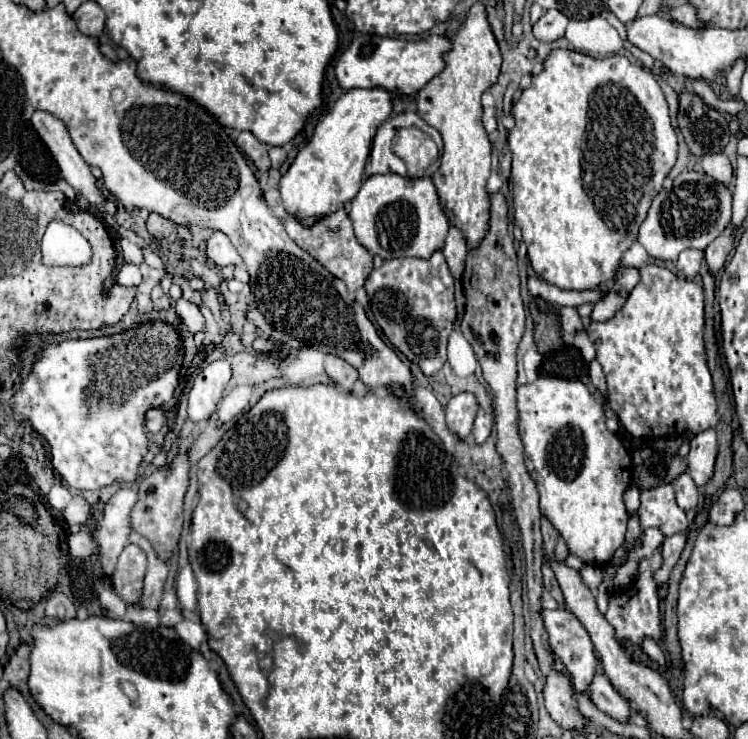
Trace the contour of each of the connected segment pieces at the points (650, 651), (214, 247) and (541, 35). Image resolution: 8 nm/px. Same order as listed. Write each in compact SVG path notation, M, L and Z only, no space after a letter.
M644 637L644 639L642 639L642 649L644 649L644 653L646 653L652 661L656 661L656 663L660 665L660 669L666 669L666 657L664 657L662 649L656 645L654 639Z
M214 231L214 235L208 239L206 255L208 255L208 259L210 259L214 265L218 265L218 267L236 265L236 263L242 261L240 253L236 251L236 247L234 247L232 241L228 239L228 235L224 235L222 231Z
M550 9L534 25L534 37L540 41L556 41L564 37L566 27L568 27L568 17L562 15L558 9Z

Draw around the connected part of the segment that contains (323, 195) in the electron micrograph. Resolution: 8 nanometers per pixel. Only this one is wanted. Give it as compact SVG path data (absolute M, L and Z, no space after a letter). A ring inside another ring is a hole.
M382 87L344 91L330 113L316 125L310 143L298 151L294 163L280 179L280 195L290 215L298 215L302 223L314 223L314 219L346 205L360 191L372 139L376 129L392 115L394 97L396 93Z

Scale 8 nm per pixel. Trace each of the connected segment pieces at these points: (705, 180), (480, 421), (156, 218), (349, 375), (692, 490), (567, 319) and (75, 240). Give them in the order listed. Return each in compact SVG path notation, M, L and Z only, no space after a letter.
M682 171L674 179L672 193L664 205L658 203L658 197L654 199L648 217L640 225L638 241L654 259L672 263L684 249L706 249L730 225L730 217L732 193L726 185L714 181L704 171Z
M480 409L478 415L476 415L476 421L474 421L474 429L472 429L474 441L476 443L484 443L488 439L488 435L490 435L492 427L494 427L494 417Z
M150 213L148 221L146 221L146 227L150 231L150 235L158 237L158 239L170 239L176 235L176 223L172 223L170 219L164 219L162 215L158 213Z
M326 355L326 373L342 389L350 389L358 381L358 371L336 355Z
M682 473L674 481L674 489L676 489L676 503L684 511L694 509L698 505L698 487L694 485L694 481L692 481L692 477L688 473Z
M560 307L560 321L562 321L562 331L568 335L574 335L584 329L578 311L572 307Z
M50 221L42 237L42 263L78 267L76 259L82 263L90 263L92 259L90 243L74 227L64 225L60 221Z

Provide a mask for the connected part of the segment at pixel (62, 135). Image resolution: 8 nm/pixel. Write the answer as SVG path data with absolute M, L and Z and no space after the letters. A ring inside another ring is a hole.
M36 111L30 121L32 121L34 129L38 131L40 139L44 141L44 145L48 147L48 151L52 153L52 157L54 157L54 161L56 161L56 165L58 165L62 177L66 179L66 183L72 185L92 207L98 207L100 211L104 211L104 213L108 213L108 215L114 215L114 213L118 211L118 203L116 203L114 199L108 199L108 197L102 193L102 189L96 185L96 179L94 179L94 175L90 173L90 165L80 157L78 149L74 147L70 135L68 135L66 125L64 125L60 119L56 119L54 115L46 113L46 111Z

